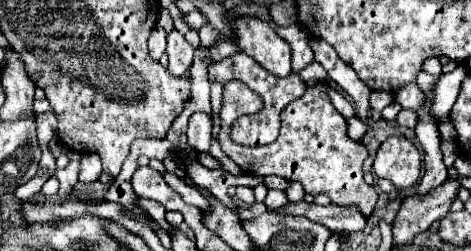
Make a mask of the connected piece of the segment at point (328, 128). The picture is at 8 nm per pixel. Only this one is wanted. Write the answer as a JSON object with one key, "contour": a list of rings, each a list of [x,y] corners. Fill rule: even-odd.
{"contour":[[[318,81],[312,87],[306,87],[306,93],[288,103],[282,109],[282,127],[280,135],[274,143],[262,147],[248,147],[232,141],[230,129],[232,123],[240,115],[254,115],[264,109],[264,101],[260,95],[244,87],[244,83],[228,83],[224,85],[224,99],[222,99],[222,131],[220,131],[220,147],[222,151],[244,171],[250,171],[258,177],[278,175],[288,181],[298,181],[306,189],[308,195],[328,195],[340,207],[358,207],[364,217],[370,217],[376,201],[378,191],[366,185],[362,177],[362,163],[368,157],[368,151],[362,143],[352,141],[346,135],[346,119],[336,111],[328,97],[328,81]]]}

